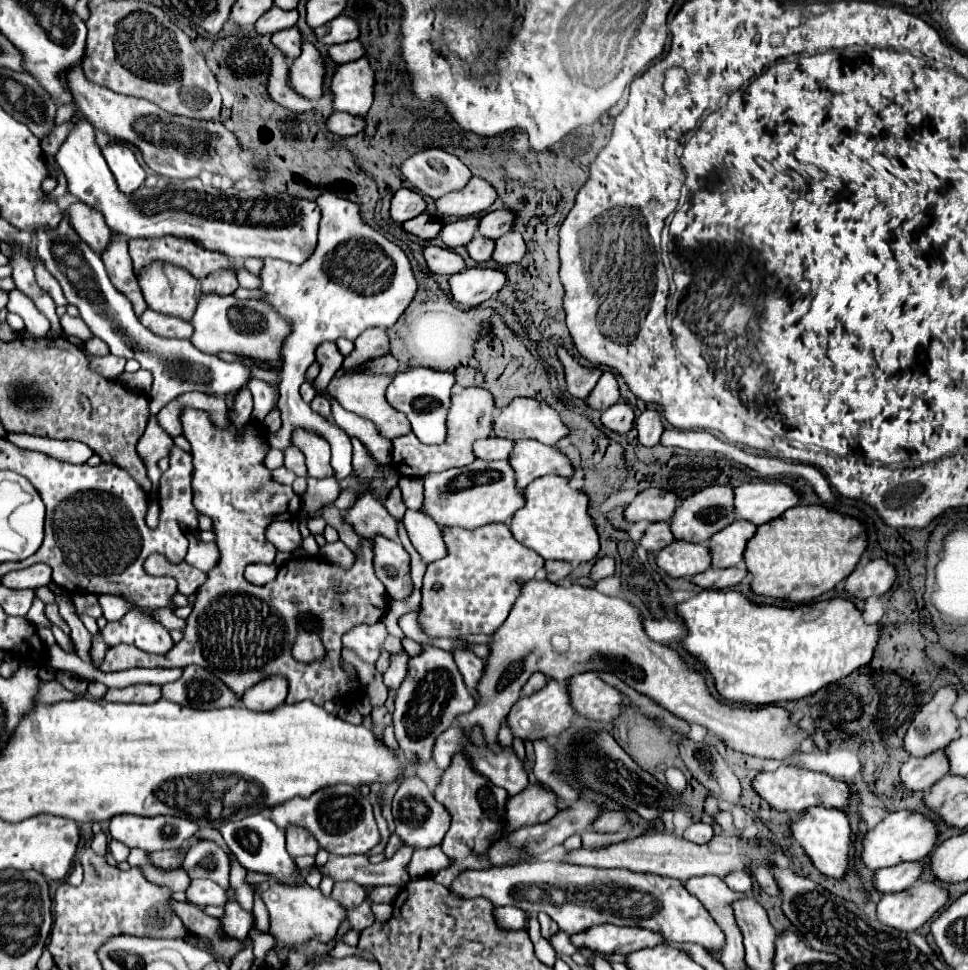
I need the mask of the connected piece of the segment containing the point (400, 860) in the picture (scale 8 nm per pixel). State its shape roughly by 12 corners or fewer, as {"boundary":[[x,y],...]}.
{"boundary":[[402,846],[372,864],[366,856],[330,856],[320,868],[334,882],[364,888],[406,886],[416,848]]}

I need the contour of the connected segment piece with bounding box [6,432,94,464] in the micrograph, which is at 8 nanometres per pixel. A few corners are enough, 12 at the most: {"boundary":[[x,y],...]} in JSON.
{"boundary":[[24,432],[6,438],[20,448],[84,464],[94,454],[74,440],[52,440]]}

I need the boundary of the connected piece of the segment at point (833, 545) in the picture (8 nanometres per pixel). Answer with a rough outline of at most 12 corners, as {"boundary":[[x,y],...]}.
{"boundary":[[800,504],[758,526],[756,594],[804,604],[844,580],[866,524]]}

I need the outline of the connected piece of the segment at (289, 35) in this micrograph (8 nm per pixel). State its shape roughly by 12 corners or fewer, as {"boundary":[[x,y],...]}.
{"boundary":[[298,26],[278,30],[272,42],[288,58],[300,56],[302,32]]}

